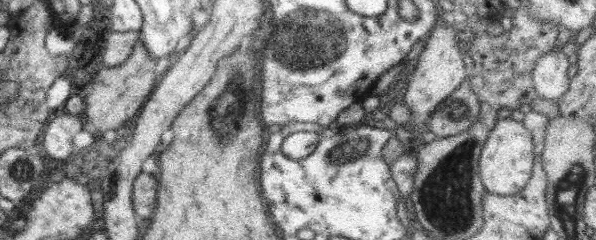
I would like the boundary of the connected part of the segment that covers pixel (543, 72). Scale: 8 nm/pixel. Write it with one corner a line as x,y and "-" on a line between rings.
555,48
551,52
545,52
545,56
541,56
535,63
532,72
538,96
557,102
569,88
569,67
569,60
561,50

